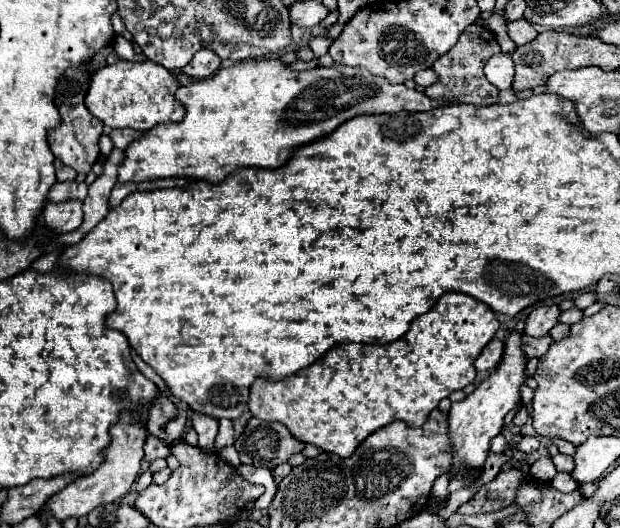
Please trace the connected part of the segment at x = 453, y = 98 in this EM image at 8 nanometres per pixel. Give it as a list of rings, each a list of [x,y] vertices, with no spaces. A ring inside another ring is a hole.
[[[472,24],[468,26],[462,36],[458,38],[458,42],[454,44],[452,50],[448,50],[442,58],[438,58],[438,62],[434,64],[434,70],[438,74],[438,82],[430,88],[424,90],[424,94],[428,98],[434,100],[442,100],[442,102],[450,102],[450,104],[476,104],[476,106],[488,106],[488,104],[496,104],[498,102],[498,90],[486,80],[484,76],[484,64],[490,56],[494,56],[496,52],[500,52],[500,46],[496,42],[494,32],[490,32],[486,26],[482,24]]]

